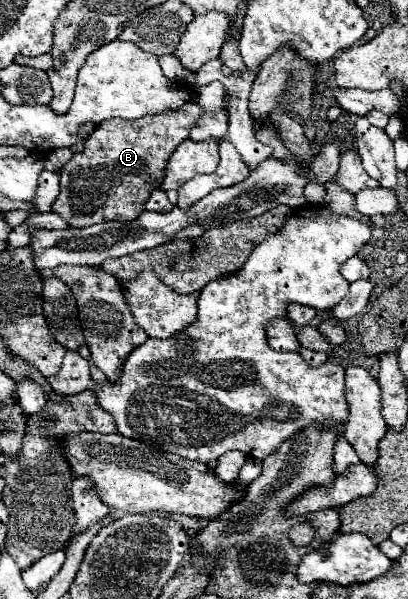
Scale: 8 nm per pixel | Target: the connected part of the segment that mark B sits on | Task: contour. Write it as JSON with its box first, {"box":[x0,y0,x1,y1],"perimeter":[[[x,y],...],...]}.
{"box":[52,102,202,228],"perimeter":[[[186,102],[178,110],[160,112],[160,114],[148,114],[138,120],[118,120],[110,118],[106,122],[100,122],[94,132],[86,138],[84,150],[76,152],[68,164],[62,166],[60,174],[60,194],[56,202],[52,204],[52,212],[60,214],[66,222],[70,222],[72,228],[86,228],[98,222],[130,222],[136,220],[144,212],[146,198],[150,198],[152,190],[158,188],[160,180],[164,178],[166,164],[176,150],[176,146],[188,138],[192,124],[200,118],[202,108],[194,102]]]}

